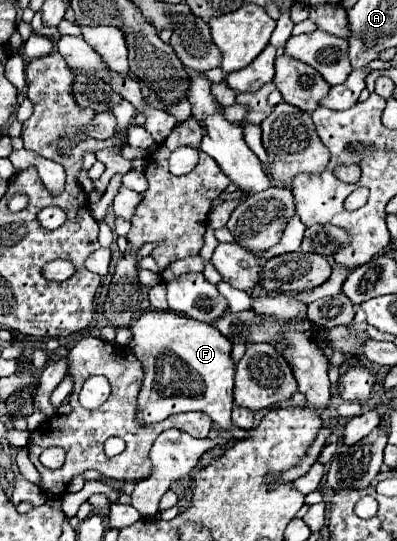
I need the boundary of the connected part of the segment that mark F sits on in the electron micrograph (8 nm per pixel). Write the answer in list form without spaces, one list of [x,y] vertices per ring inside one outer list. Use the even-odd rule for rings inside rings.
[[[146,310],[132,328],[134,354],[146,372],[138,396],[138,418],[152,424],[170,414],[202,410],[222,430],[232,430],[230,410],[234,404],[234,362],[230,358],[232,342],[212,324],[196,322],[170,310]]]

